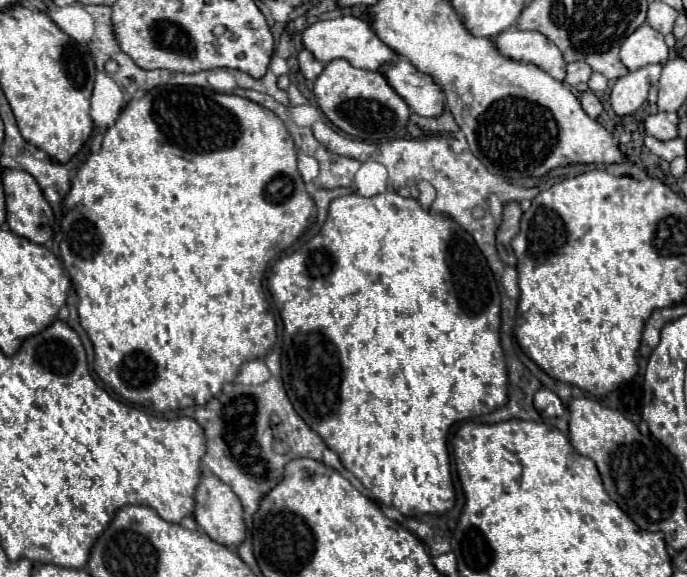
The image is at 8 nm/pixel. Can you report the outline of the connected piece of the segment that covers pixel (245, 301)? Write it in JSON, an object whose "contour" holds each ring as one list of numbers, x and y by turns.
{"contour":[[196,86,152,88,142,98,130,100,128,106,120,112,114,126,106,130,100,152,92,154,82,164,76,178,72,180,72,190,64,198,60,256,80,298,80,324,94,344,96,374,116,394,120,394,128,402,138,402,136,406,152,408,154,412,204,406,222,390,224,384,236,380,238,370,244,362,264,358,272,350,276,342,276,320,266,302,262,280,270,261,290,248,304,232,308,232,316,218,316,204,306,192,304,180,296,168,296,156,298,150,292,136,288,134,282,120,270,110,264,110,262,106,240,96,216,94,214,90]]}

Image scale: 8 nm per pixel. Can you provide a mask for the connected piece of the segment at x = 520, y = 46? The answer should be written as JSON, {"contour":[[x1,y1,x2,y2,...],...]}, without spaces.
{"contour":[[518,28,504,30,494,40,496,50,510,60,534,64,552,78,564,82,566,62,552,40,540,32,522,32]]}

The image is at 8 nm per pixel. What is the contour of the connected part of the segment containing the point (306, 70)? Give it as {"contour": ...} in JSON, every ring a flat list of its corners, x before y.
{"contour":[[302,50,302,52,300,52,298,60,300,60,300,72,302,72,308,80,318,78,318,76,320,76,320,72,324,70,324,64,322,64,322,62,318,62,318,60,316,60,310,52,306,52,306,50]]}

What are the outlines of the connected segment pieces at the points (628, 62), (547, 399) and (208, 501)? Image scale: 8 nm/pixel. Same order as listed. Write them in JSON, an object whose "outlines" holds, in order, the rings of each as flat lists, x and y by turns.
{"outlines":[[[642,24,624,40,620,60,628,70,638,70,646,64,666,64,668,46,664,42,664,34,656,32,648,24]],[[540,388,536,394,534,394,534,408,538,410,538,414,542,418,554,418,554,416,564,416,566,408,564,404,560,402,560,398,548,390,548,388]],[[202,476,200,486,196,490,196,510,194,510,194,518,198,522,198,526,218,544,236,550,244,538,246,538,246,524,244,524,244,510,242,504,238,500,238,496,232,492,232,488,228,488,228,484,224,484,222,480,218,480,216,476]]]}

